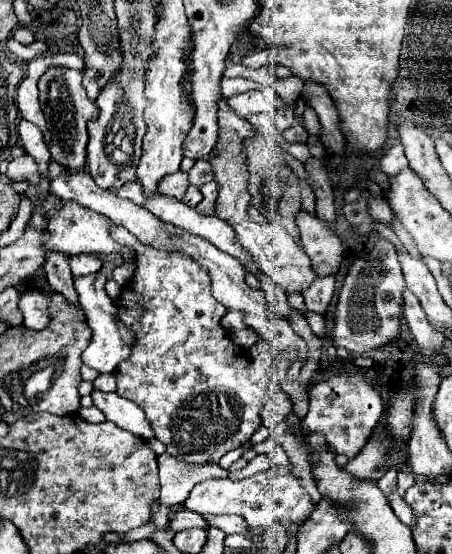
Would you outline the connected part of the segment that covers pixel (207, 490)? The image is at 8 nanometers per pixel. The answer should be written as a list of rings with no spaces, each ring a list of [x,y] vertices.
[[[269,469],[241,481],[231,481],[229,477],[205,479],[191,489],[185,505],[187,509],[193,509],[195,513],[201,513],[201,515],[203,513],[241,515],[247,521],[247,527],[251,533],[263,531],[265,537],[275,537],[275,535],[269,535],[269,529],[277,529],[277,527],[283,527],[289,537],[291,527],[301,529],[309,521],[313,511],[317,511],[317,505],[311,501],[301,481],[293,473],[279,475],[277,469]]]

